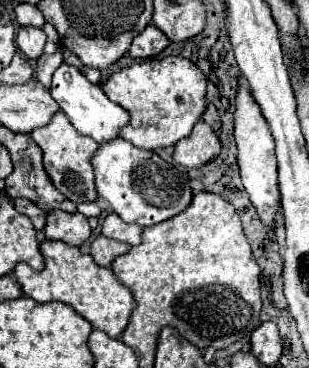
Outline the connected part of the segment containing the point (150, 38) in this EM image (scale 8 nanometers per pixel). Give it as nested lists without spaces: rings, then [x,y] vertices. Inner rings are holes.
[[[149,24],[149,28],[145,28],[139,36],[133,38],[129,54],[133,58],[149,58],[149,56],[159,54],[167,46],[169,46],[167,36],[159,28],[155,28],[153,24]]]

